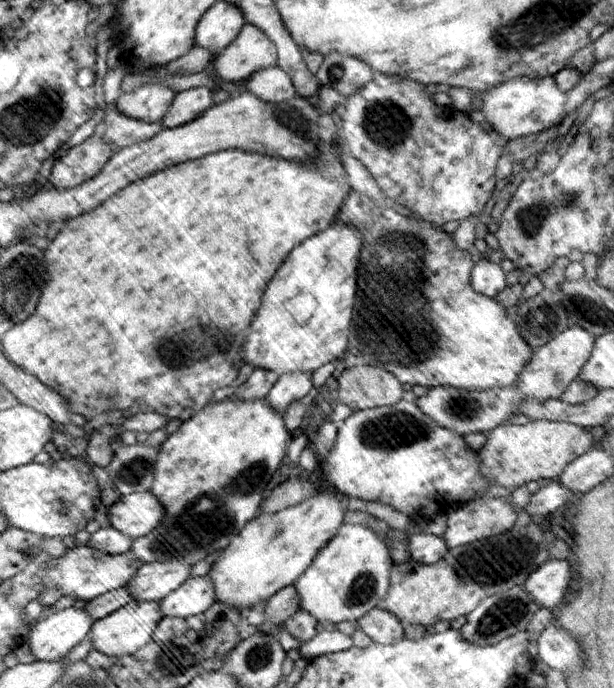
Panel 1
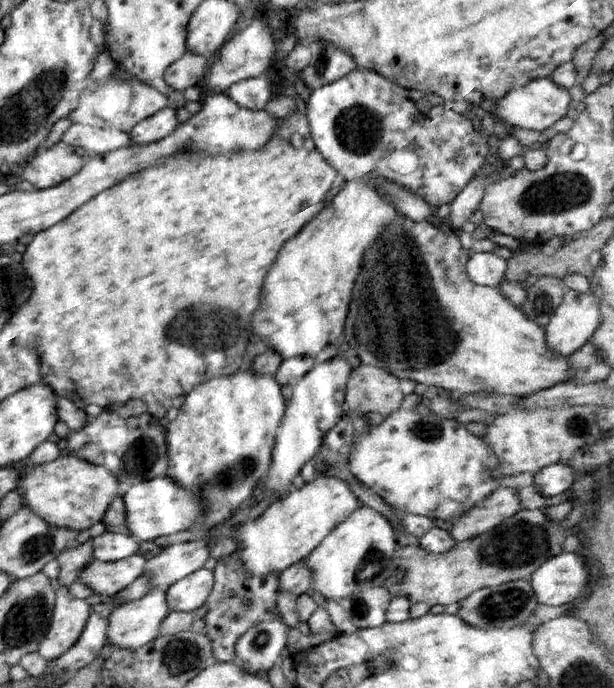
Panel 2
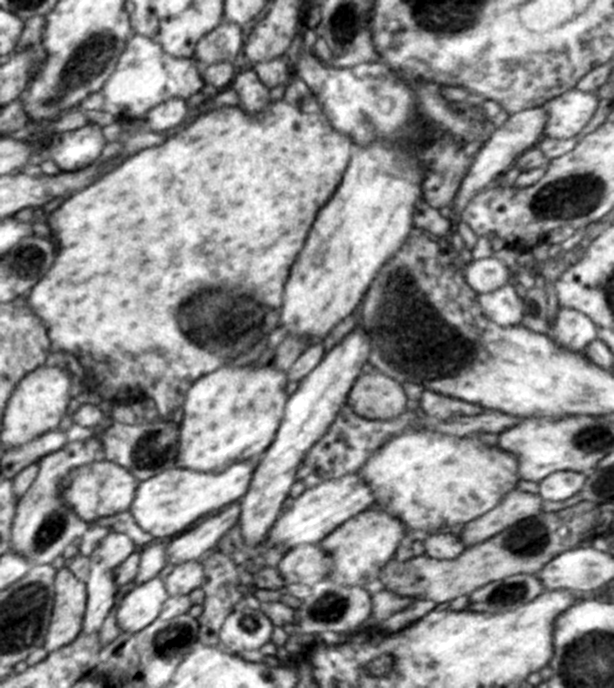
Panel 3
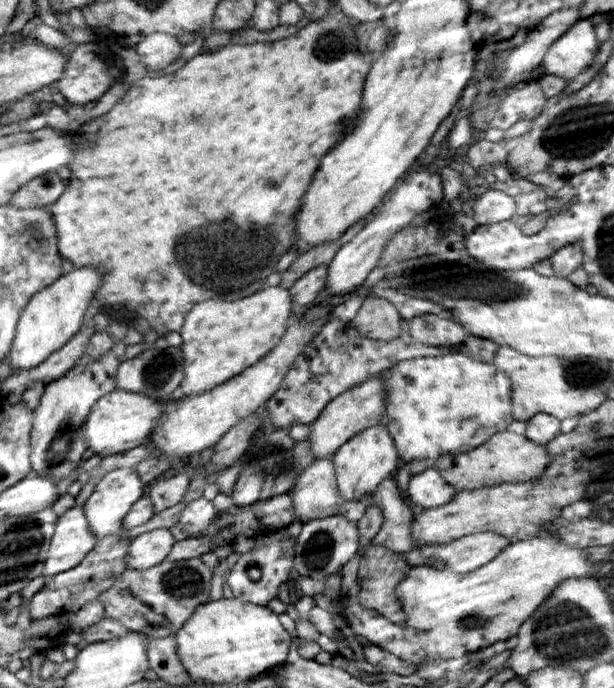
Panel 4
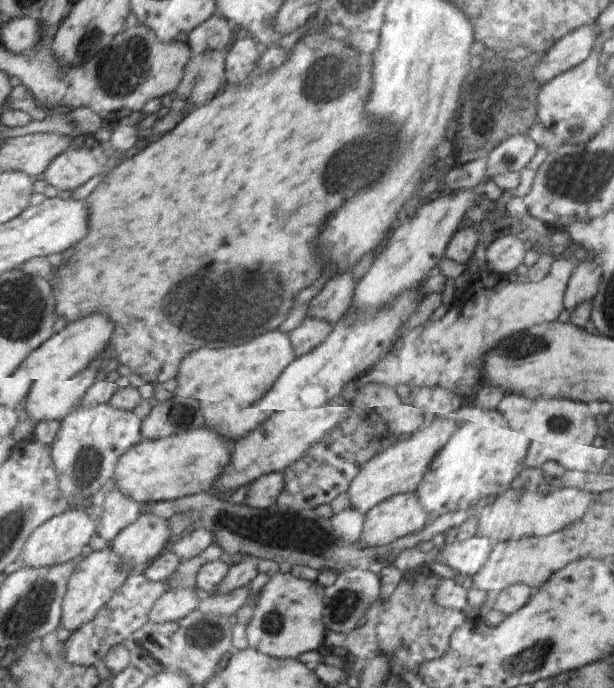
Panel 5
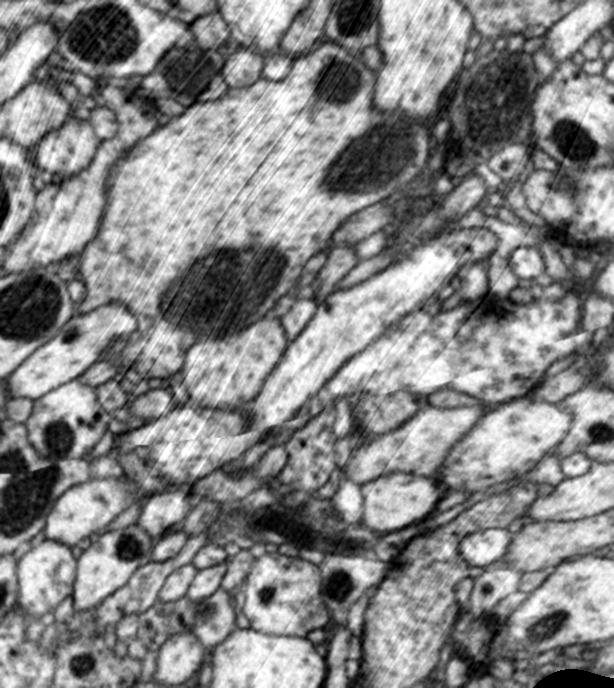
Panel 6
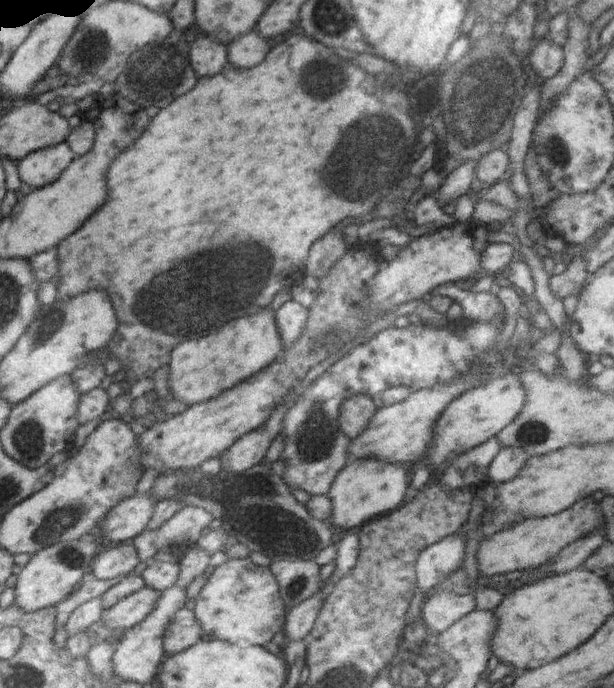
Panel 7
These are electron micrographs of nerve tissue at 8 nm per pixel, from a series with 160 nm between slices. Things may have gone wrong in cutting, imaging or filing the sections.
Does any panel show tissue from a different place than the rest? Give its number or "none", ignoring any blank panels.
none

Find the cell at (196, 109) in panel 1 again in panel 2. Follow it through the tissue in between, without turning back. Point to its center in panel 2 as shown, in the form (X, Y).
(157, 128)

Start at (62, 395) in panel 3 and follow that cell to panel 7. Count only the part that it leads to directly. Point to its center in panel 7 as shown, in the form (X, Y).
(64, 333)

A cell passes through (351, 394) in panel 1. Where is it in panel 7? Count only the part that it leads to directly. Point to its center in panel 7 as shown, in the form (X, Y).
(356, 413)

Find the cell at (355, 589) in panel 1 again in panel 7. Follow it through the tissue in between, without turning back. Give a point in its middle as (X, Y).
(366, 488)

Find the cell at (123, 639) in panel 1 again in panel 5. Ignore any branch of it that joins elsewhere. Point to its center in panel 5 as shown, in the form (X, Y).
(175, 605)

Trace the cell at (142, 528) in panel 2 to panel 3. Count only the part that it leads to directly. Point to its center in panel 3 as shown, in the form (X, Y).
(167, 505)

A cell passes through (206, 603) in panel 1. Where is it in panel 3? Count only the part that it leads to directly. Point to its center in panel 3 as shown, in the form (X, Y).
(182, 580)

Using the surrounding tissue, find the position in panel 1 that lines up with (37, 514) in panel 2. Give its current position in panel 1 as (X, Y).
(36, 513)

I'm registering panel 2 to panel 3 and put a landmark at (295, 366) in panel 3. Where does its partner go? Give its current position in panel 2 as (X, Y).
(290, 358)

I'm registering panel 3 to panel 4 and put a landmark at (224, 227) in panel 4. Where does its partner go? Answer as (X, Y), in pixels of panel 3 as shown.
(228, 280)

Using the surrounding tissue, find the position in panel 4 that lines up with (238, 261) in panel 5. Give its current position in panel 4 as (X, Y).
(250, 205)

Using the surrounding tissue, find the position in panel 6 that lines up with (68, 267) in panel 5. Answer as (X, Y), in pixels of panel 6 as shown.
(80, 273)

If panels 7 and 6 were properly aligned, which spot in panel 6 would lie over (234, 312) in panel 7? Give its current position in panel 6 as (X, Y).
(248, 304)

